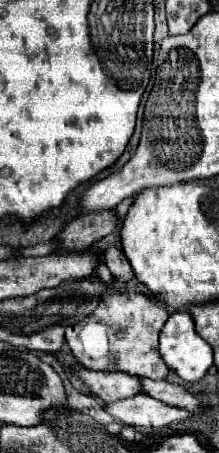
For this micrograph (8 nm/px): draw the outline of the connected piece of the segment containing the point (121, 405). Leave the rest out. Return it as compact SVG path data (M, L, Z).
M145 393L107 403L105 411L129 427L167 427L189 415L189 411L161 403Z

